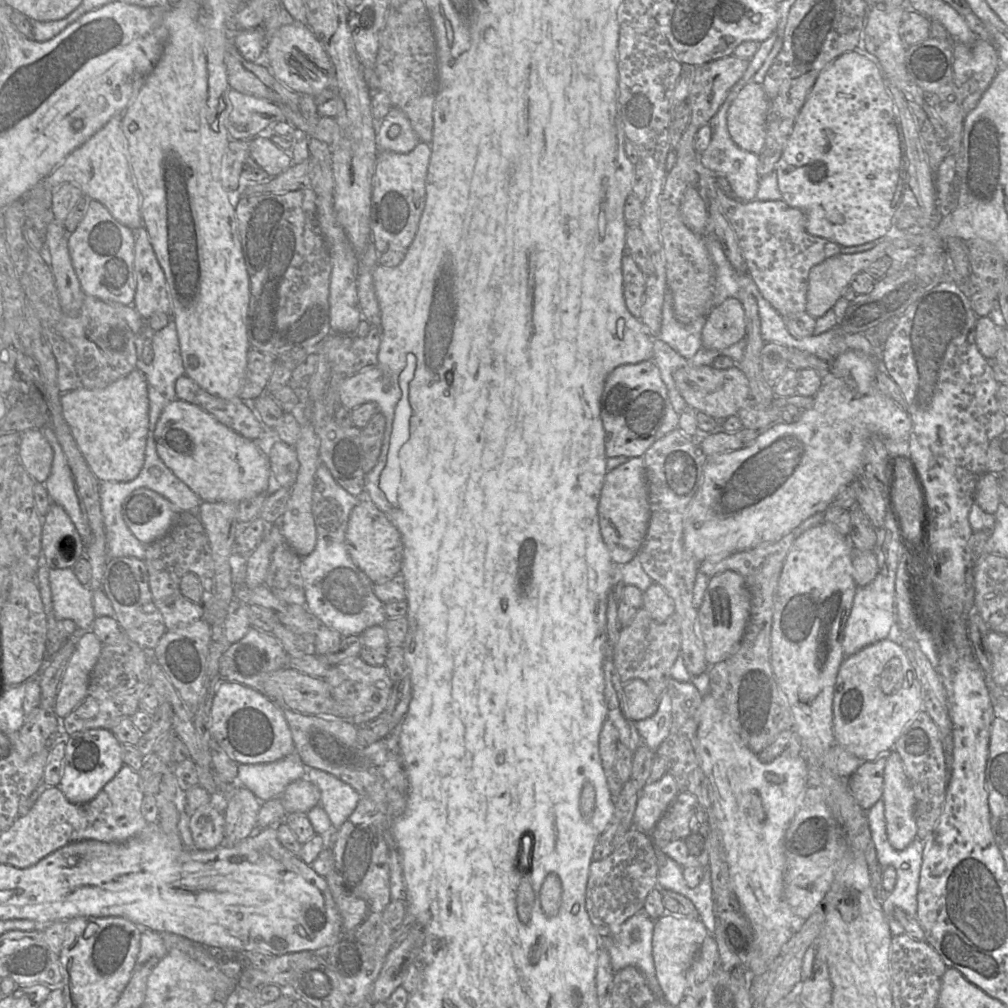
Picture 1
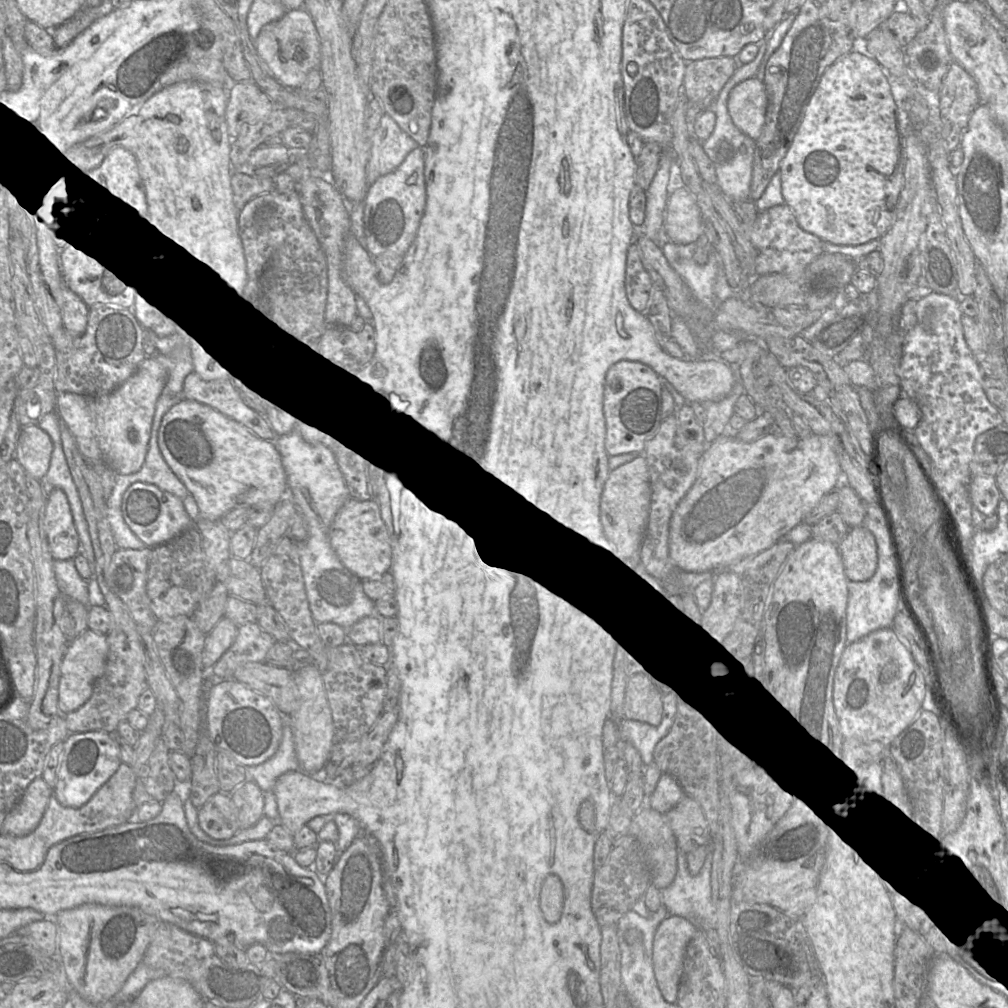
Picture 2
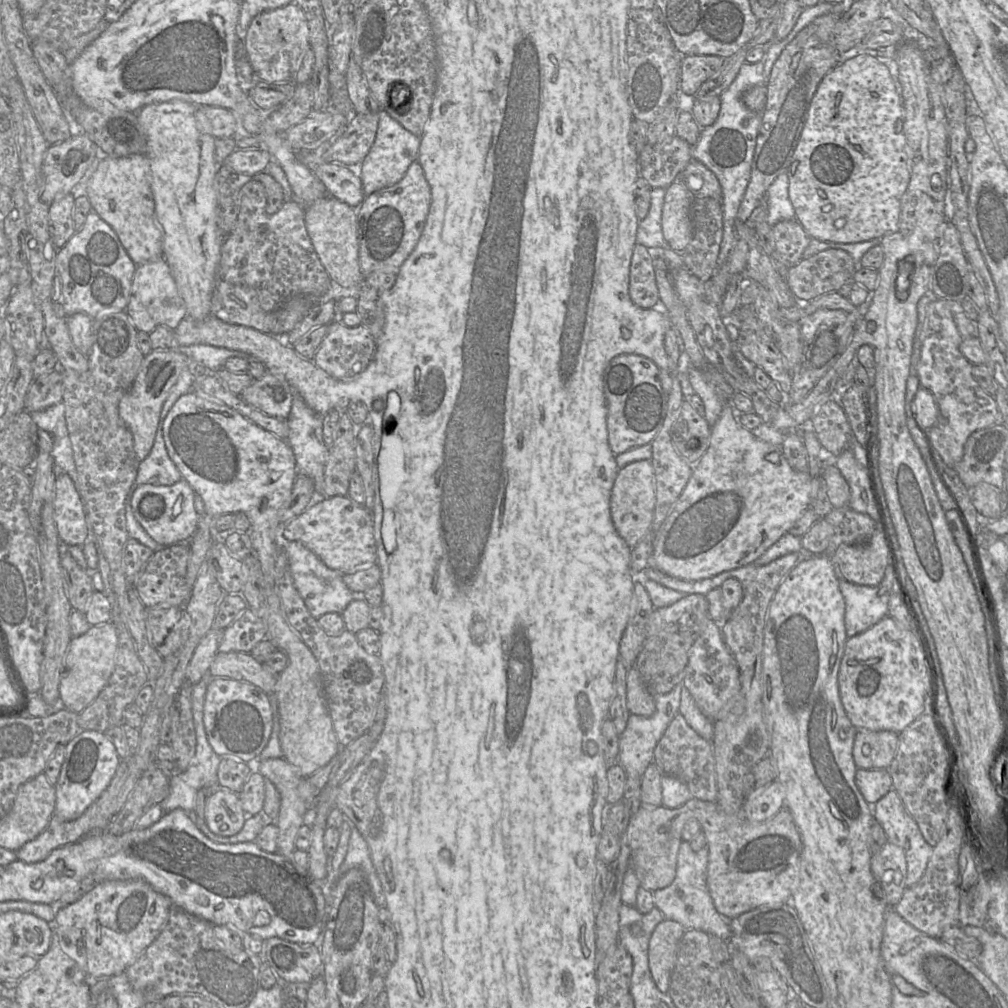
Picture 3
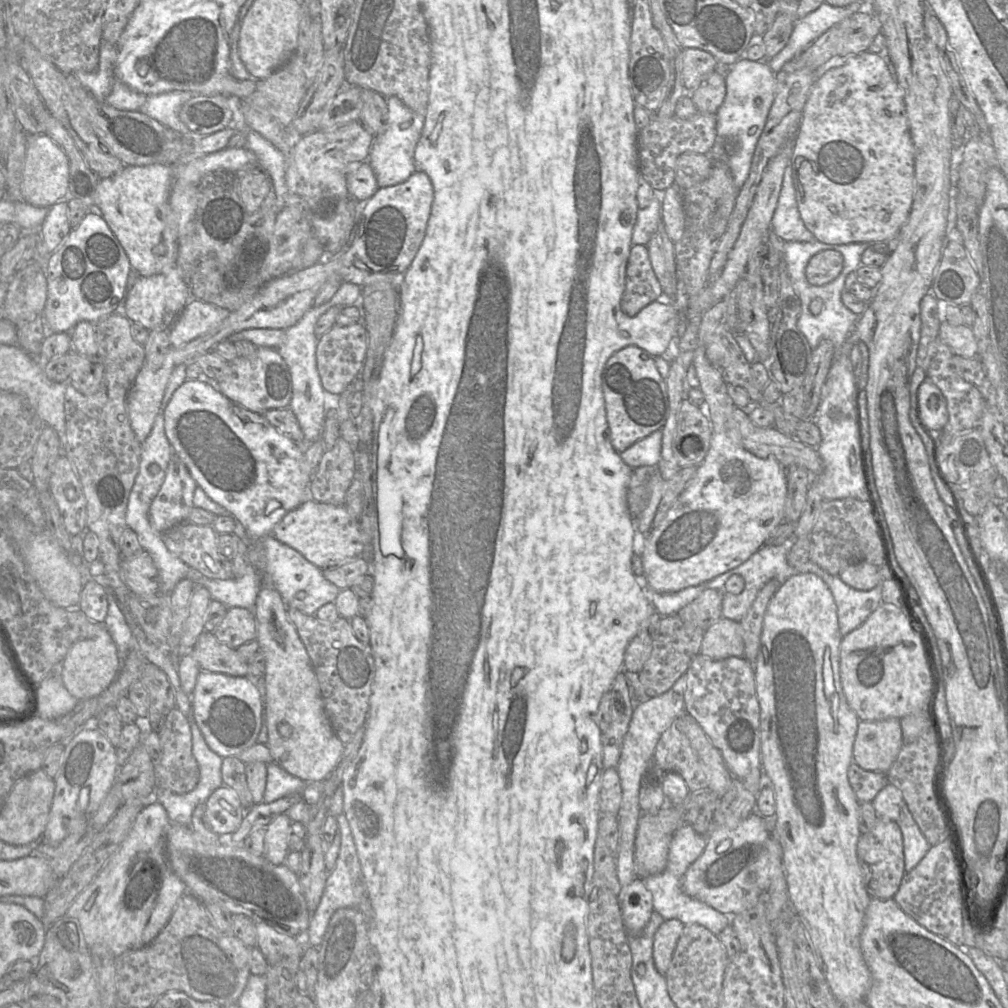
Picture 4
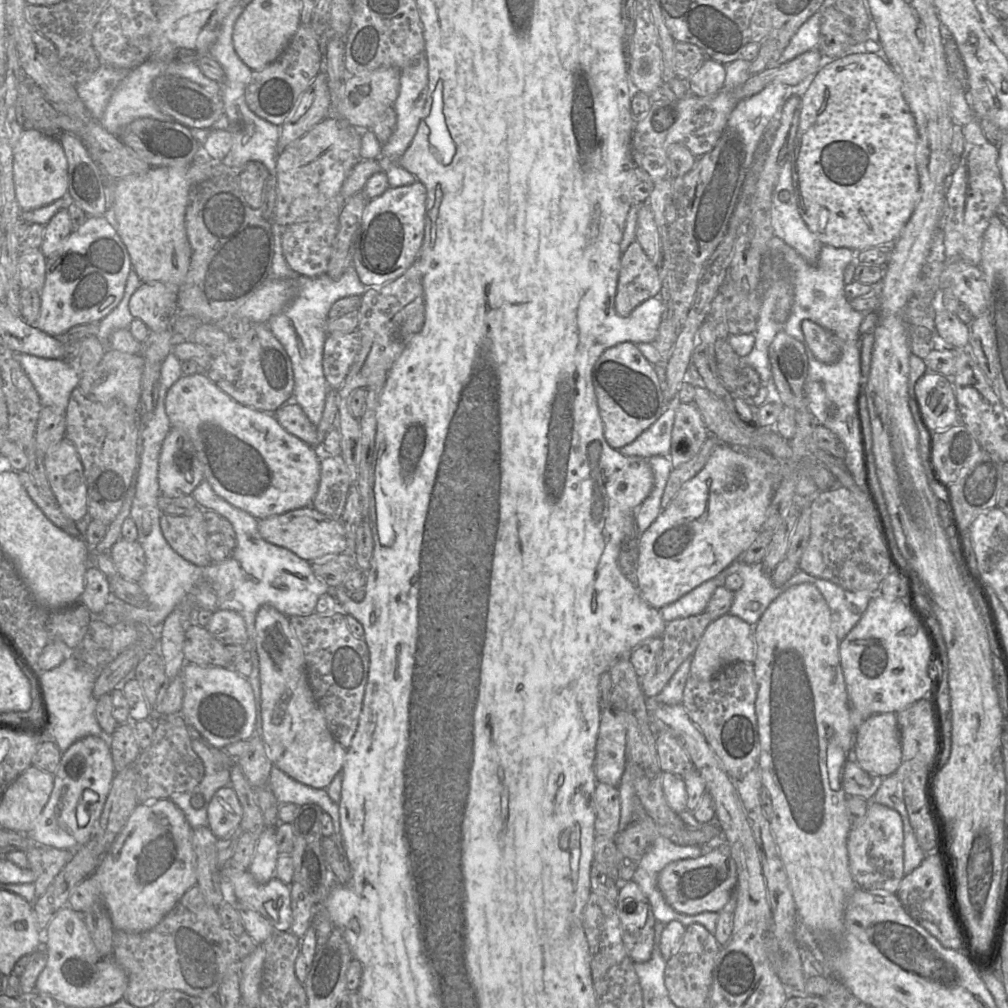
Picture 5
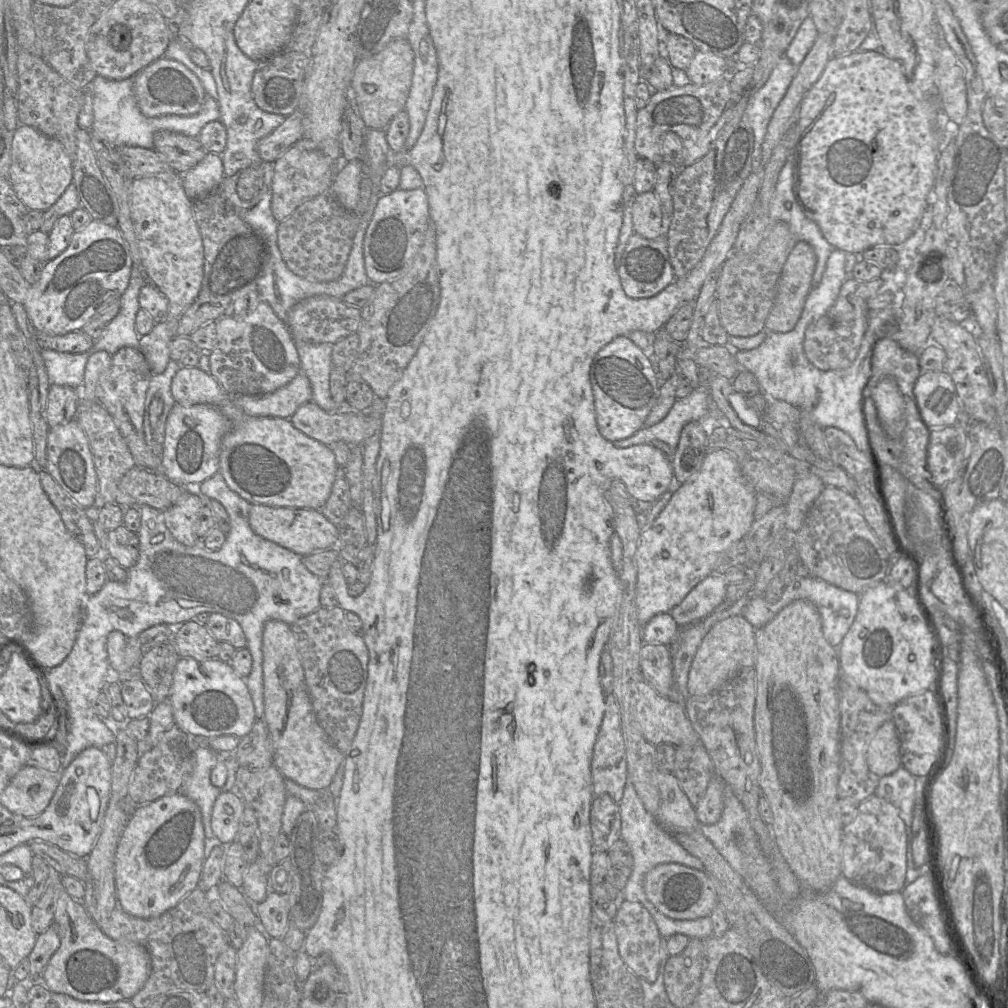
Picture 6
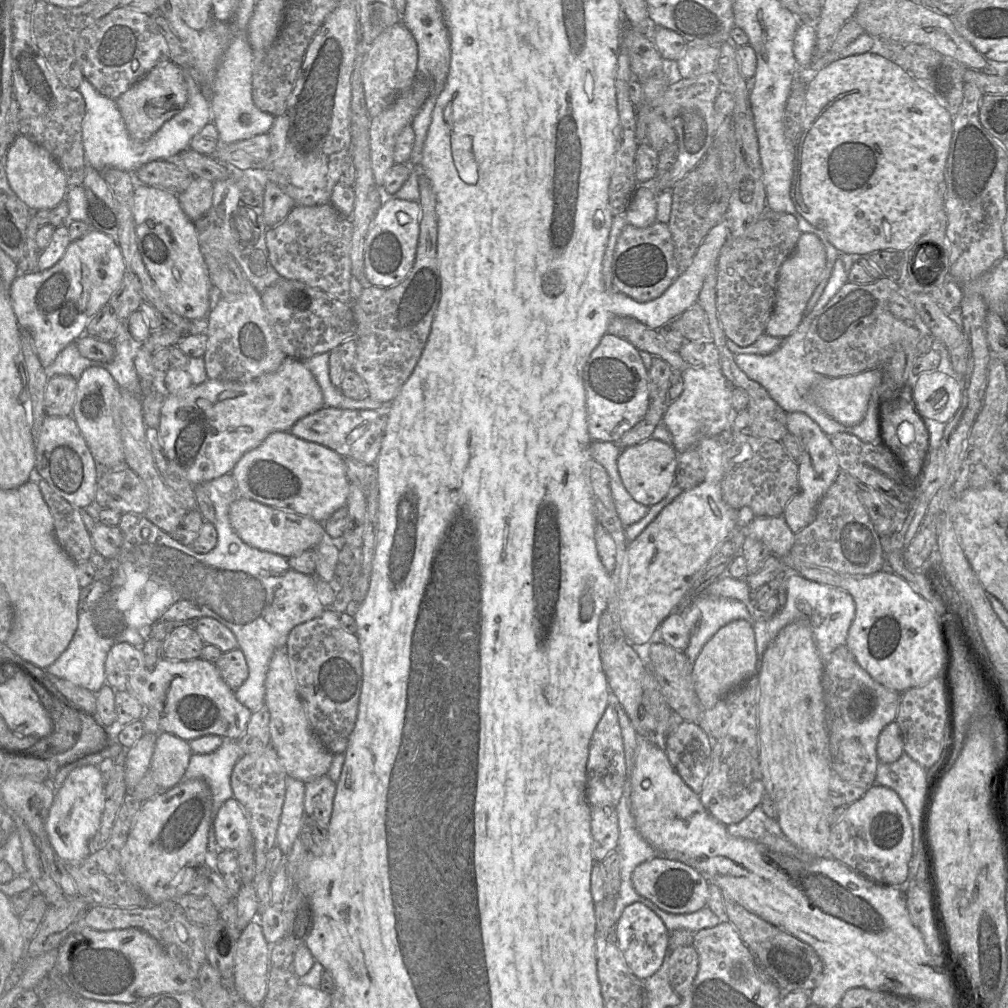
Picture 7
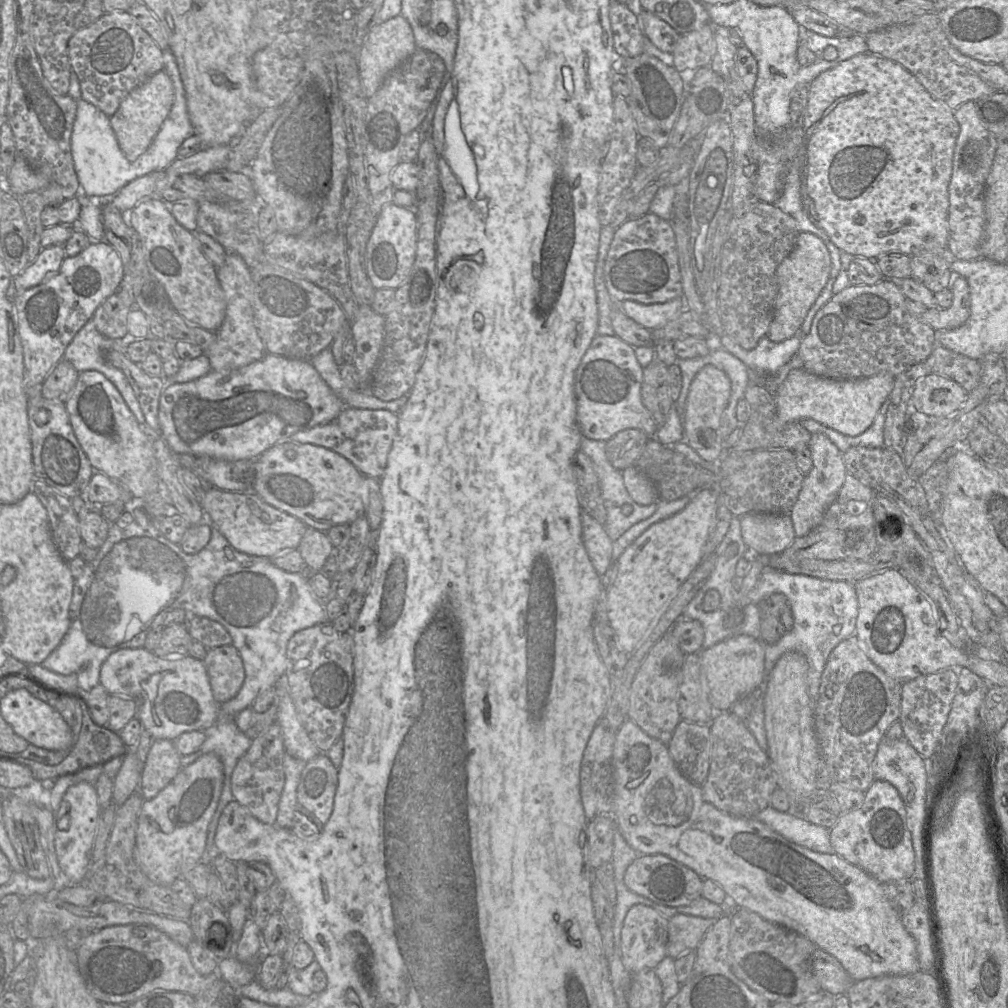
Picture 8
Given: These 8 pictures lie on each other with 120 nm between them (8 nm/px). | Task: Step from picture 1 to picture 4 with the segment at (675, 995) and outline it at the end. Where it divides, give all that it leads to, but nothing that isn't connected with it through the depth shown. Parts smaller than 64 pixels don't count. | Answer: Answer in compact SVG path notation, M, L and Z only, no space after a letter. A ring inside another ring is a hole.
M677 919L665 920L654 934L653 959L657 971L665 977L684 924Z

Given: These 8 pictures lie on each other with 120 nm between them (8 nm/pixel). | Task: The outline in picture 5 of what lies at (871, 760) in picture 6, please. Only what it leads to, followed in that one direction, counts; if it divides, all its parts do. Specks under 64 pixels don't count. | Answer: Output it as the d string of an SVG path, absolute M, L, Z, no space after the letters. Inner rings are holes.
M896 713L867 718L854 737L853 757L859 767L882 778L893 775L902 763L902 746Z

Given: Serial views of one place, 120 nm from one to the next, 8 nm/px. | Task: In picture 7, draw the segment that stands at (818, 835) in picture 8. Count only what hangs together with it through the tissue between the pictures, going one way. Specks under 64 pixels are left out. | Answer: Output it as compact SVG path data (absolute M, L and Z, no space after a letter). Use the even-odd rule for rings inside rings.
M760 805L755 807L741 822L728 825L727 831L734 837L759 843L770 851L782 853L805 862L813 859L787 839L778 821L768 817Z

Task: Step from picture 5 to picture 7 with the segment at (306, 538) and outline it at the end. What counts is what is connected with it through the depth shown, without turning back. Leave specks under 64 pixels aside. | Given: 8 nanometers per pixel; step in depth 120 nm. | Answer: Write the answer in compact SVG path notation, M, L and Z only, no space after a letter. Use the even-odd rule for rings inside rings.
M239 496L231 503L229 521L234 532L244 543L258 550L280 555L286 559L313 549L327 539L323 523L243 496Z

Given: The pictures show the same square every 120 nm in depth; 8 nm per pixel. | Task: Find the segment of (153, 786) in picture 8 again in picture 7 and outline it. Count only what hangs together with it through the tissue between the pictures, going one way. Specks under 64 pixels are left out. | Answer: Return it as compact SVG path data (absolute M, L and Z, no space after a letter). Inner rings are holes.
M159 732L149 771L160 791L167 791L182 781L191 755L188 741Z

